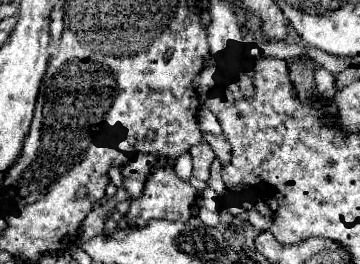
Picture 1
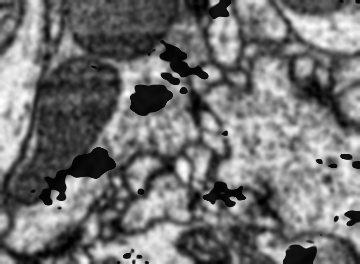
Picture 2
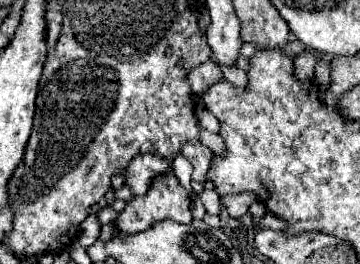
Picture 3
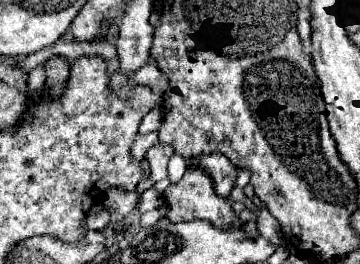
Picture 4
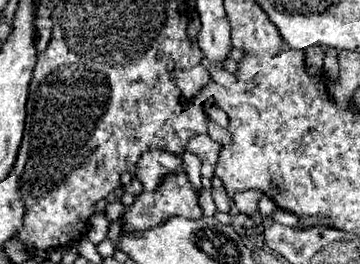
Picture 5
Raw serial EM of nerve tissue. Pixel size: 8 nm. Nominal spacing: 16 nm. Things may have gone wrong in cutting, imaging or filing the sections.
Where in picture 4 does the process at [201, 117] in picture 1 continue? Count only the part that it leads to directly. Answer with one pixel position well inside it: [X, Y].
[151, 122]

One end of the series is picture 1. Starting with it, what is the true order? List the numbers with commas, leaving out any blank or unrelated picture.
1, 4, 2, 3, 5

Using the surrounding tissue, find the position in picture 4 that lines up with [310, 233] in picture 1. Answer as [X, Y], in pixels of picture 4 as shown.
[49, 233]

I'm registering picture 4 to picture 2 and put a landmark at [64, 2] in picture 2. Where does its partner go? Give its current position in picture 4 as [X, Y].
[295, 2]

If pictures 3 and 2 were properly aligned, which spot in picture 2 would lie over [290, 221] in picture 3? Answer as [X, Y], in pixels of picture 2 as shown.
[290, 221]

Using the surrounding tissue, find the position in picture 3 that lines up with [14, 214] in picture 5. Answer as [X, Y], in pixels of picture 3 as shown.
[5, 219]

